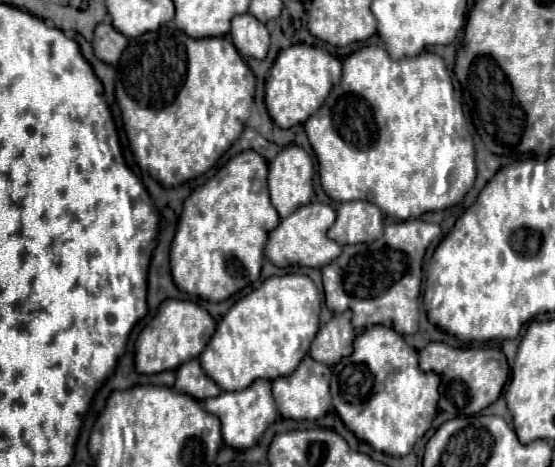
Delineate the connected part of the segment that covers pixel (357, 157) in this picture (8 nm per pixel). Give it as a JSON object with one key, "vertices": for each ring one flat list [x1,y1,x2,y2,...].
{"vertices":[[367,45,361,47,359,51,351,53,345,61,343,61,343,77,339,87,335,87,331,91,331,95,325,99,325,103,319,107,319,111,315,115,311,115,305,121,305,131,309,137,309,143,319,161,319,177,321,177,321,185,325,189,325,193,333,199,333,201,355,201,355,199,363,199,363,201,371,201,375,205,379,205,383,209,385,215,395,217,399,221,407,221,407,219,417,219,423,213,429,211,441,211,447,207,457,205,465,193,473,187,475,183,475,153,473,153,473,139,468,129,462,105,453,93,453,83,451,83,451,75,447,71,445,61,429,51,423,51,415,57,403,57,403,59,391,59,387,49,379,47,379,45]]}

